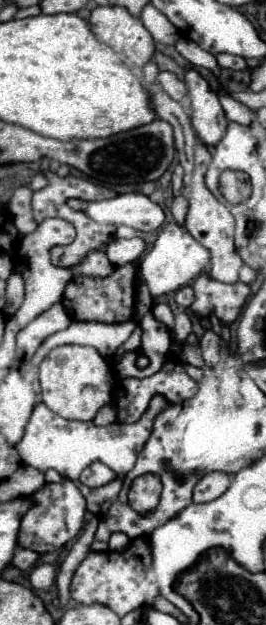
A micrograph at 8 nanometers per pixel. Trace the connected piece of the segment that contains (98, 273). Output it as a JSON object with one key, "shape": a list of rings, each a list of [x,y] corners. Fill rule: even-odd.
{"shape":[[[95,251],[95,253],[89,253],[85,257],[85,261],[73,269],[75,275],[89,275],[89,277],[105,277],[113,271],[113,265],[109,263],[107,255],[101,253],[101,251]]]}

